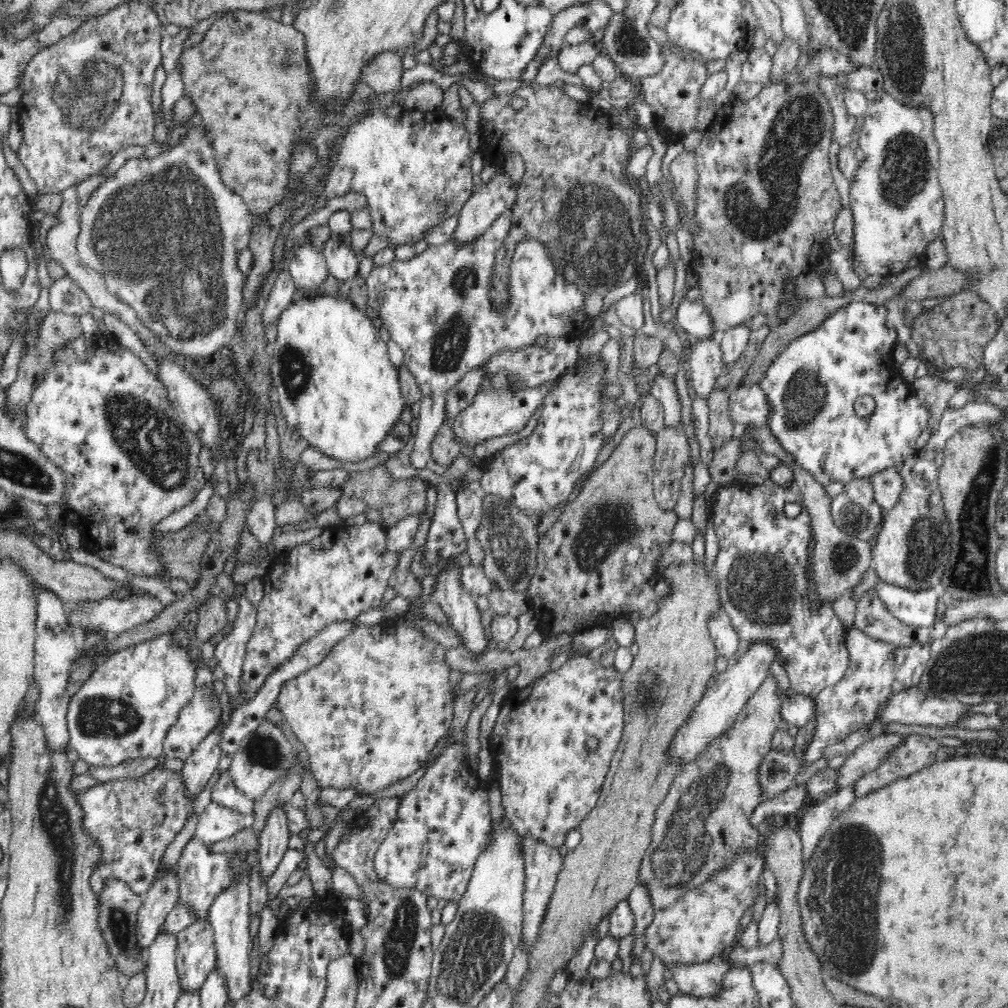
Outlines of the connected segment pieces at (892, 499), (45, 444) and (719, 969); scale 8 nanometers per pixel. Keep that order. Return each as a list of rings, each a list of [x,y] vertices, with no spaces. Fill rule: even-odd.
[[[892,467],[869,476],[875,501],[887,512],[900,498],[905,489],[904,479],[901,478],[897,468]]]
[[[96,334],[96,336],[90,338],[82,335],[61,348],[55,354],[55,361],[45,370],[42,382],[35,389],[30,403],[26,406],[25,417],[19,423],[24,429],[25,437],[39,446],[41,453],[64,473],[65,503],[62,504],[63,515],[59,518],[60,524],[66,529],[75,528],[78,538],[81,540],[80,546],[86,551],[96,554],[104,562],[121,566],[138,577],[160,576],[164,572],[164,563],[162,563],[160,555],[154,552],[152,548],[153,545],[157,544],[157,540],[162,539],[165,534],[159,536],[158,533],[154,533],[156,524],[160,520],[164,520],[169,514],[184,508],[186,504],[190,504],[196,493],[202,490],[202,487],[207,483],[198,461],[202,444],[198,441],[198,437],[192,431],[189,431],[179,419],[179,414],[176,414],[176,410],[167,398],[167,391],[163,382],[146,367],[142,358],[133,354],[132,350],[120,345],[113,336]]]
[[[721,960],[696,964],[670,964],[667,975],[678,985],[680,993],[712,998],[722,990],[722,978],[732,965]]]

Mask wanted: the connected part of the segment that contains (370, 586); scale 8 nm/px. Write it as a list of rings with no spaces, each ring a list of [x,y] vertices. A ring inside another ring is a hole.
[[[367,520],[360,526],[332,525],[308,544],[270,557],[268,573],[262,578],[266,589],[258,603],[256,626],[243,660],[243,693],[239,701],[229,700],[229,712],[250,702],[266,676],[323,628],[381,606],[388,578],[400,558],[400,553],[386,548],[387,529]]]

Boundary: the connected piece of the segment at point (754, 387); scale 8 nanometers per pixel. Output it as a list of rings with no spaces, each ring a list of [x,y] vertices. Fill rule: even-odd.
[[[757,383],[748,384],[748,388],[738,388],[730,398],[730,406],[730,419],[738,428],[748,424],[762,426],[770,418],[771,407]]]

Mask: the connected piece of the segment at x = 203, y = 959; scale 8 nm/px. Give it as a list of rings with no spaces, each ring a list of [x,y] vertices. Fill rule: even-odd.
[[[194,921],[177,932],[176,969],[182,991],[200,990],[216,965],[214,929],[209,921]]]

